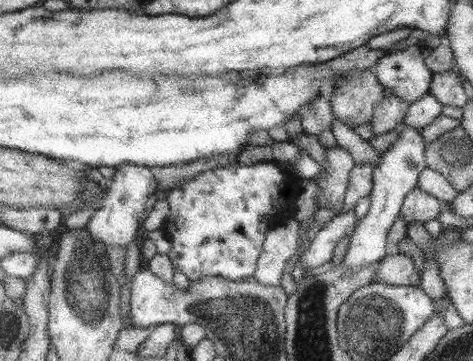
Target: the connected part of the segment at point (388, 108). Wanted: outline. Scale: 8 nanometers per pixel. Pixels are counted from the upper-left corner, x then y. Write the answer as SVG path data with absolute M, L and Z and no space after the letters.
M387 90L386 97L379 102L376 108L373 124L375 136L387 134L391 130L400 130L411 110L412 102Z

